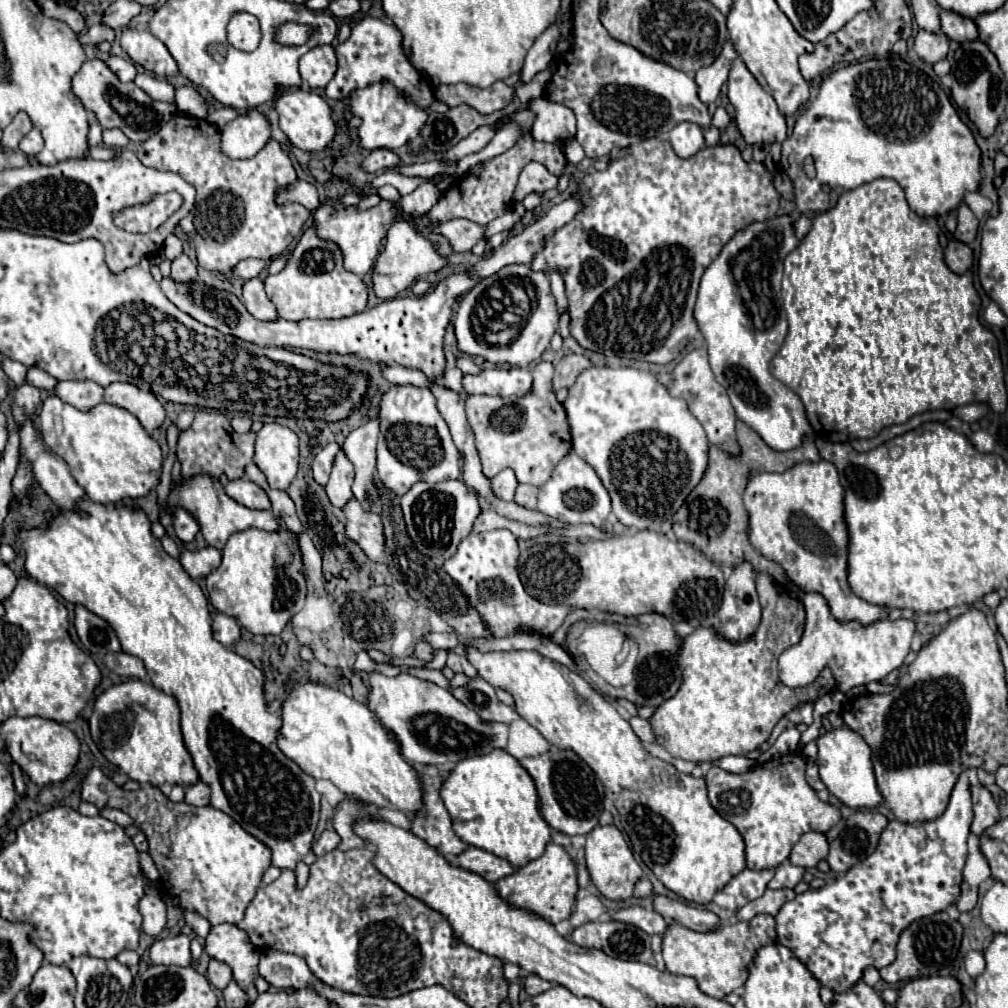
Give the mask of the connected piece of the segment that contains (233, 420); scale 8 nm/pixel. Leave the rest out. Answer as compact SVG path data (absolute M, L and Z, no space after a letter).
M236 413L234 417L230 417L230 425L232 425L232 429L234 429L236 433L244 435L244 433L250 431L252 421L250 421L250 417L246 417L246 415L242 415L242 413Z

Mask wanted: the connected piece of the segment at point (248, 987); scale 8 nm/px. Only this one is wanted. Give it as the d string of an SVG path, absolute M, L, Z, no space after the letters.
M232 923L214 925L206 937L204 951L210 957L230 965L234 981L248 993L250 1001L256 1001L258 991L252 981L258 975L260 951L254 949L246 931Z

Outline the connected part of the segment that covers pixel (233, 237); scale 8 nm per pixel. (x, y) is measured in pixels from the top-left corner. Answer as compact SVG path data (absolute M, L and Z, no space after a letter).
M176 113L166 127L142 143L136 155L146 167L178 173L194 185L196 203L190 215L180 221L180 227L192 239L198 265L204 269L232 273L232 267L248 257L272 261L292 247L310 219L306 207L298 203L276 205L274 201L276 187L296 179L290 157L274 139L256 157L234 161L220 151L220 131L214 125L206 119Z

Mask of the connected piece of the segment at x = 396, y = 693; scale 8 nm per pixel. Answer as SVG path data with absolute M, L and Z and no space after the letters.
M372 673L368 707L380 719L382 727L396 737L402 757L412 763L458 763L464 757L486 755L494 749L506 749L508 743L506 723L482 721L472 709L454 699L450 691L408 673L398 677Z

